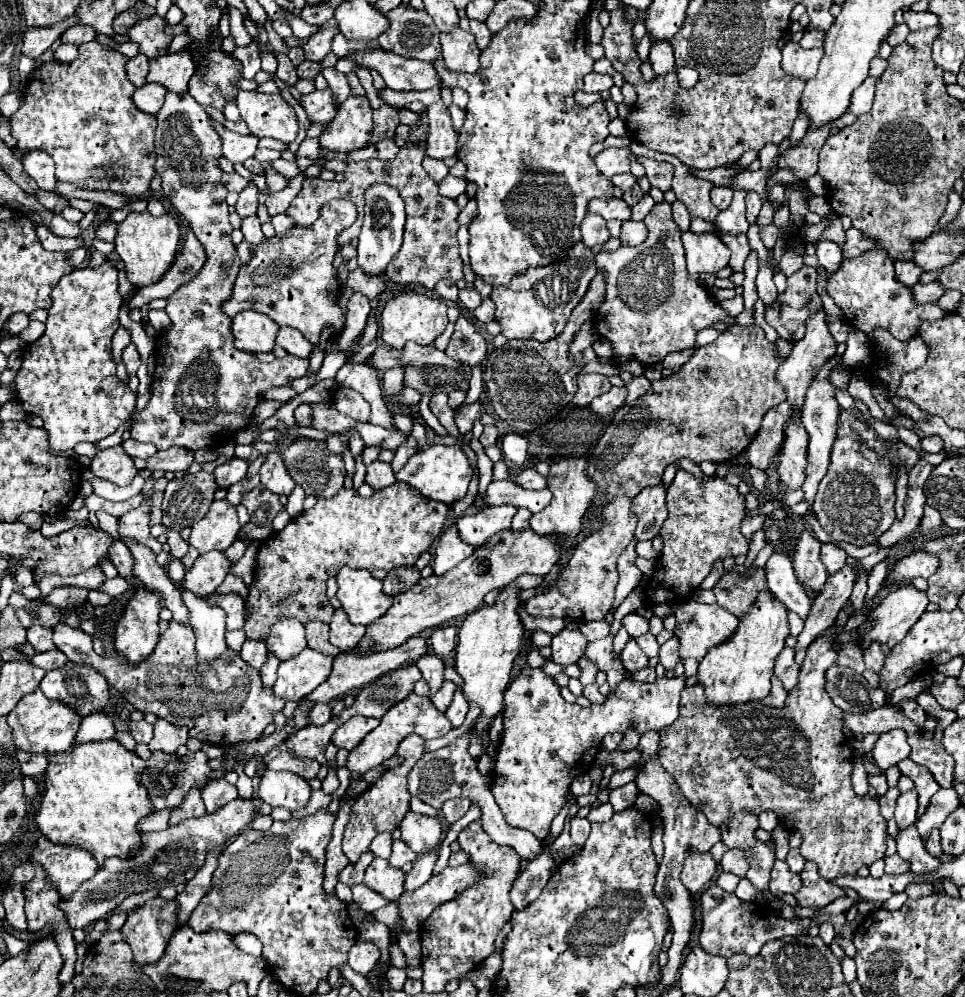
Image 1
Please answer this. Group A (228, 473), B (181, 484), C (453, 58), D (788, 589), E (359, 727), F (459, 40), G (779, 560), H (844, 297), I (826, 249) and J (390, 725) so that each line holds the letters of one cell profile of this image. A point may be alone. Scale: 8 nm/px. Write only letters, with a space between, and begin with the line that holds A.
A
B
C F
D G
E
H
I
J

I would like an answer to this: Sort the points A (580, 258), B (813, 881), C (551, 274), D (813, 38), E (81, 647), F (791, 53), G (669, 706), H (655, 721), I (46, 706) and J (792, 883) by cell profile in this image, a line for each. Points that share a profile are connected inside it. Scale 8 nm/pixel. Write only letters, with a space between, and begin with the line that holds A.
A C
B
D
E
F
G H
I
J

